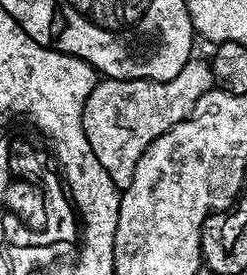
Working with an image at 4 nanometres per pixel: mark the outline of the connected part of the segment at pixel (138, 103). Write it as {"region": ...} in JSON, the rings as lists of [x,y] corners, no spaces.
{"region":[[[191,57],[172,77],[163,83],[151,79],[108,79],[103,78],[92,89],[84,105],[84,133],[96,161],[104,165],[104,173],[112,177],[119,192],[132,185],[132,173],[148,145],[156,141],[168,129],[180,121],[189,119],[196,101],[204,97],[215,86],[214,74],[205,58]]]}

